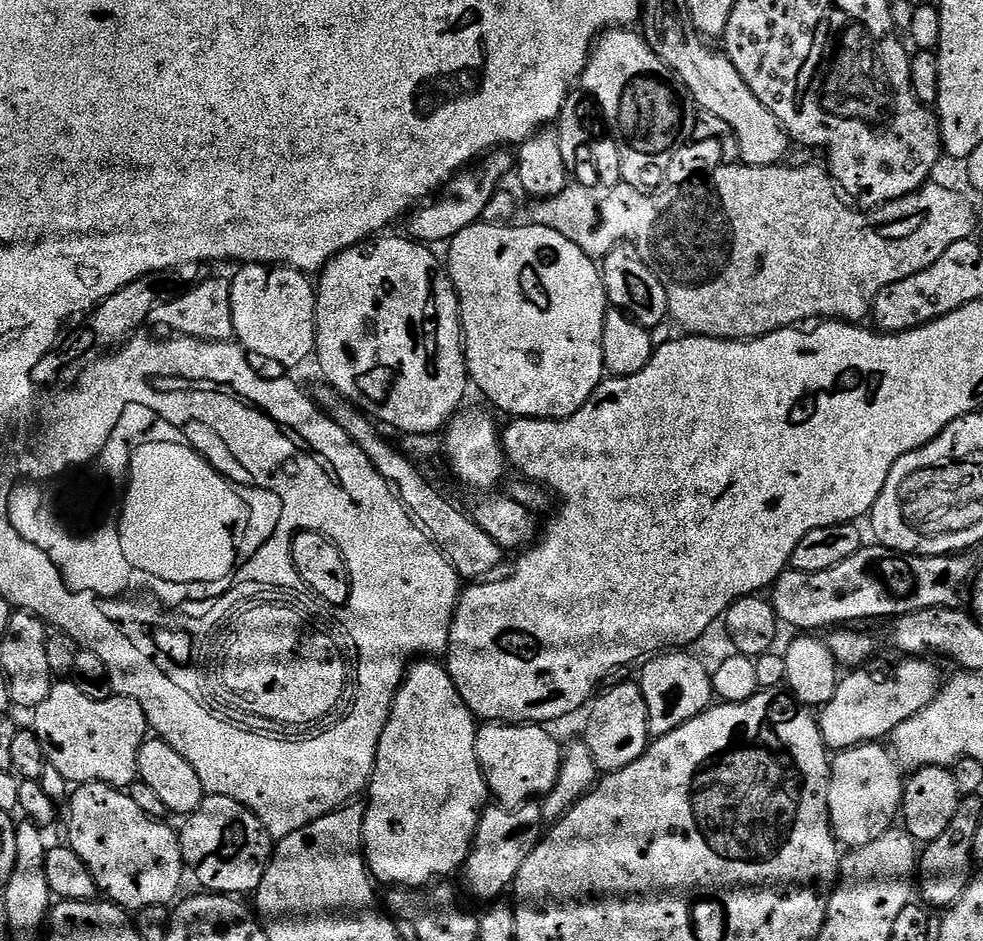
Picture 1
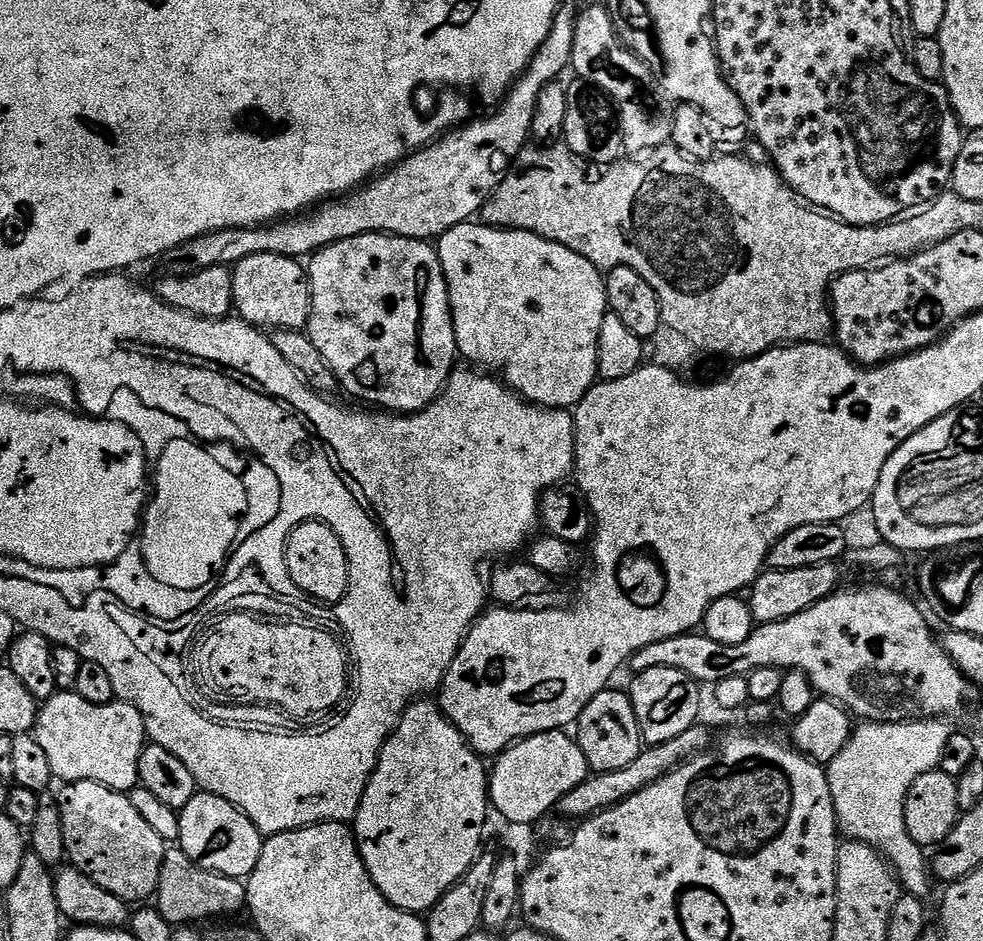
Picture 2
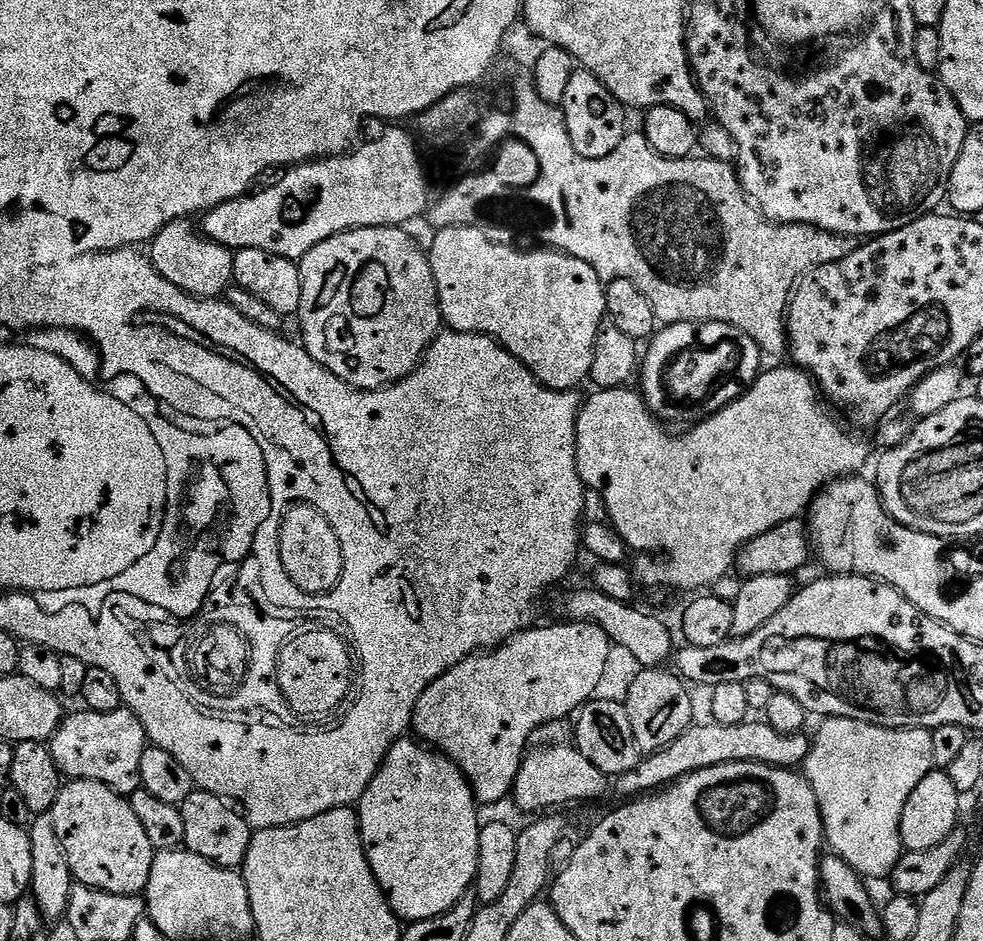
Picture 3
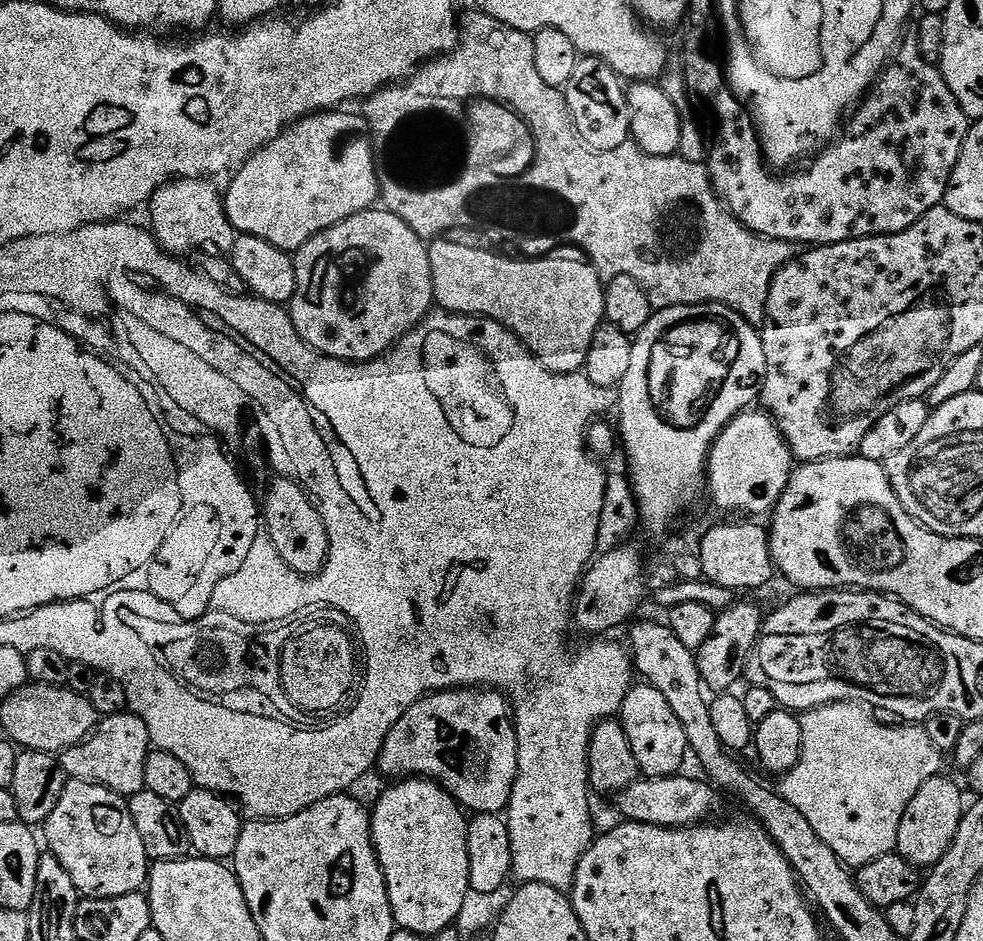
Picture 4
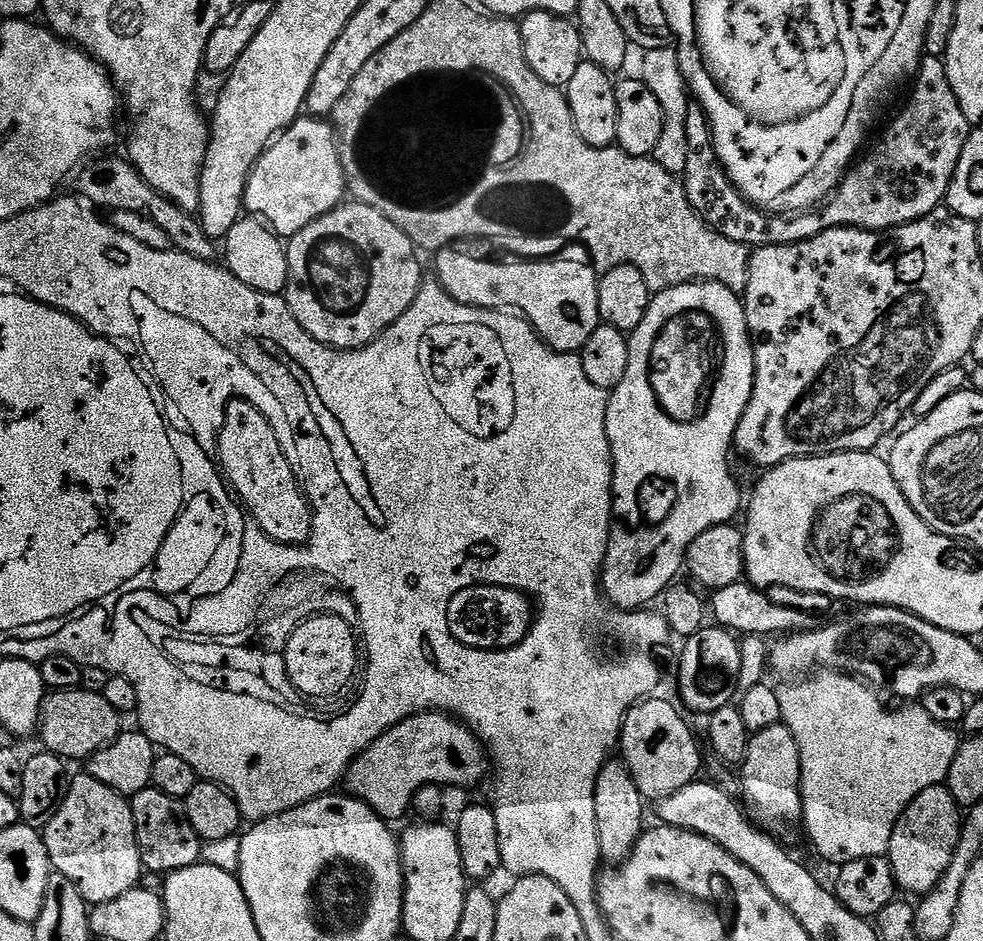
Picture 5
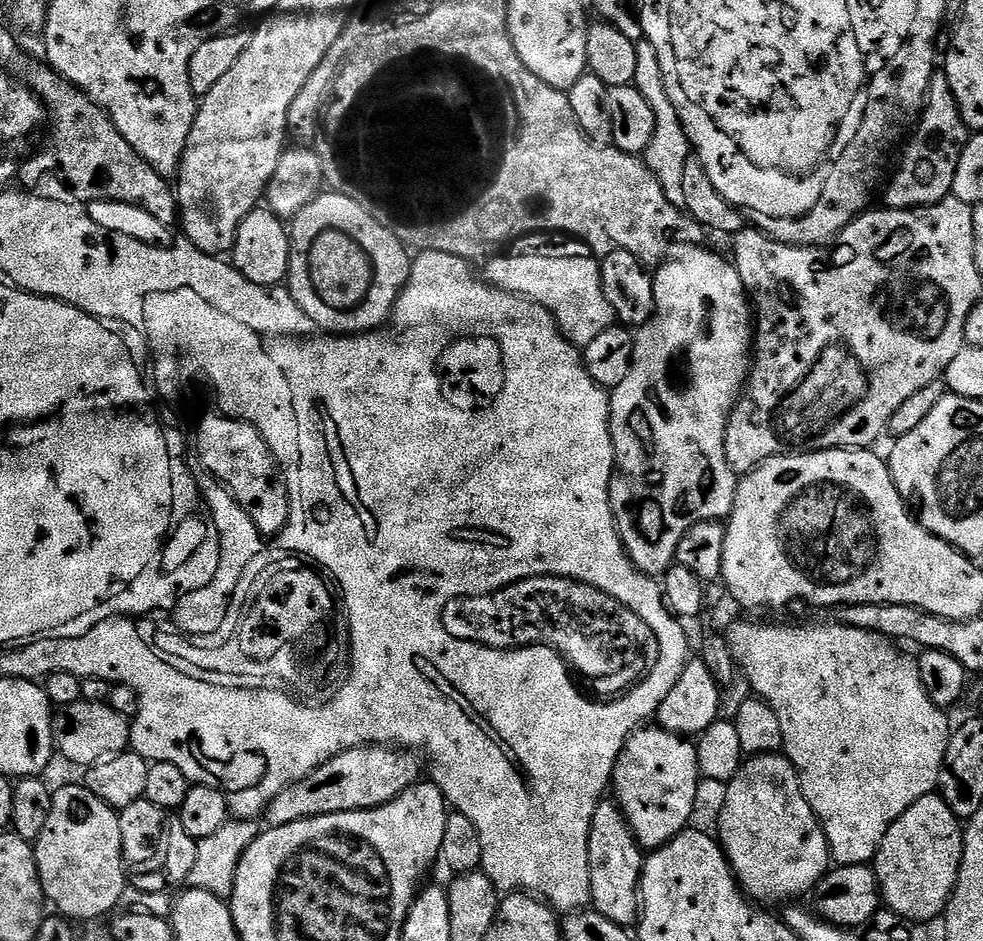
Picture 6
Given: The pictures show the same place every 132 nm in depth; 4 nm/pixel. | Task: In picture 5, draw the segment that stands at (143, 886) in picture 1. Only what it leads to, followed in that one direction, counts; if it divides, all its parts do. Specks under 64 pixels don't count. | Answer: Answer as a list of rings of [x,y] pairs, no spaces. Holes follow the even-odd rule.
[[[81,774],[73,780],[71,777],[60,809],[42,829],[42,835],[49,865],[78,886],[78,894],[82,894],[89,906],[110,902],[141,883],[142,865],[132,805],[120,793],[90,775]]]

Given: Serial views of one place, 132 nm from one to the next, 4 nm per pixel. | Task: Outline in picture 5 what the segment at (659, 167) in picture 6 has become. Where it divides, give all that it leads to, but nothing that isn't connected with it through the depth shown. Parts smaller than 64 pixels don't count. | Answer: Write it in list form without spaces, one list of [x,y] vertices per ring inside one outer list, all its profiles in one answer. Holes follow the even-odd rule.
[[[675,47],[649,48],[643,53],[644,61],[640,64],[639,79],[650,86],[654,98],[658,98],[664,115],[662,135],[658,138],[658,146],[654,146],[651,159],[662,166],[672,176],[683,177],[686,170],[687,143],[686,143],[686,114],[690,103],[688,84],[684,80],[682,69],[679,66],[678,54]]]

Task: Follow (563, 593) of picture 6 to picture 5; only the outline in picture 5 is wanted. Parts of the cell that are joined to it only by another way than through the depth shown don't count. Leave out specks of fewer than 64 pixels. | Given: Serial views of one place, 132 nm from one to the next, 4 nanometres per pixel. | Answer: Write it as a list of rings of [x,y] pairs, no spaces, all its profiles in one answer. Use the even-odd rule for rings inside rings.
[[[477,584],[474,588],[452,593],[446,622],[450,634],[467,648],[503,650],[522,643],[532,628],[534,604],[523,592],[512,588],[495,588],[492,584]]]

